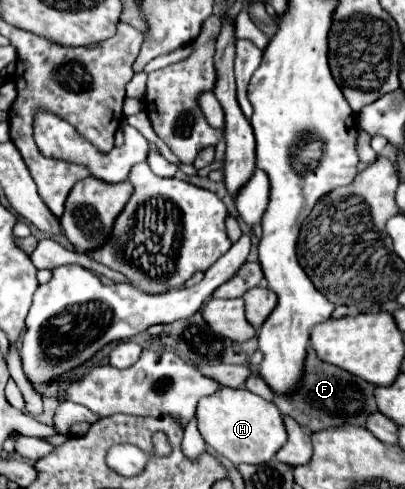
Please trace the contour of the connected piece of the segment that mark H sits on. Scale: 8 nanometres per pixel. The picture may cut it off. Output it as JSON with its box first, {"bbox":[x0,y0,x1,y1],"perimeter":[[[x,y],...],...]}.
{"bbox":[196,386,286,466],"perimeter":[[[222,386],[214,394],[204,396],[196,408],[196,422],[206,444],[236,466],[270,462],[286,444],[286,428],[280,410],[246,388]]]}

